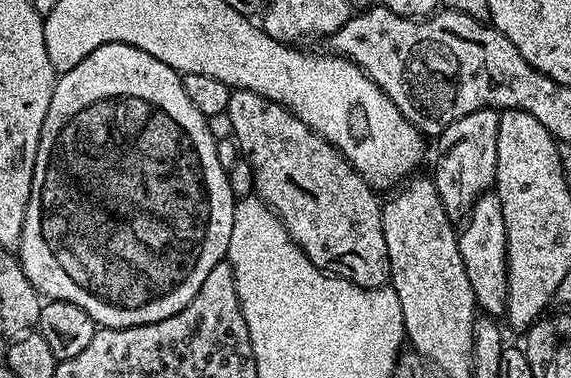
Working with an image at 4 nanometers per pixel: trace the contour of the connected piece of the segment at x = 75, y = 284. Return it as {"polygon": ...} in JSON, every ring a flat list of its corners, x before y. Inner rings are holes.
{"polygon":[[126,43,103,45,98,47,98,51,86,55,78,67,59,74,54,99,50,99,50,111,46,111,46,123,42,123,38,159,34,163,34,183,30,187,26,223,22,223,18,250,20,267,41,298,74,303,74,307,82,307,82,311,86,311,97,326,106,329,125,329,170,319,170,315,182,311,182,307,198,295,198,287,202,287,206,275,210,275,210,270,228,255,238,199,232,194,225,162,220,162,220,153,208,126,211,125,209,118,200,114,194,103,190,103,190,98,182,91,180,78,181,74,175,69,170,69,161,61,153,61,146,51,138,51,138,47,130,47]]}

